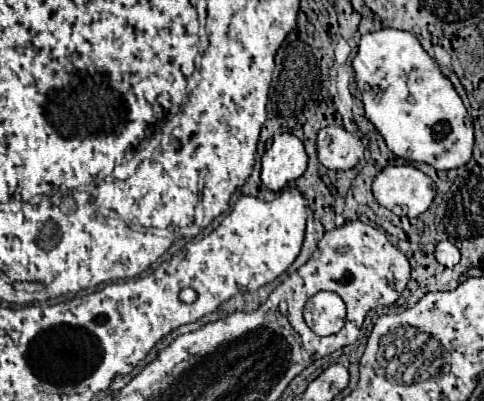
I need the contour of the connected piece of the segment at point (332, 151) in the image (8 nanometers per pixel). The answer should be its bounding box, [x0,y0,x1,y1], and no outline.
[317,127,363,169]

